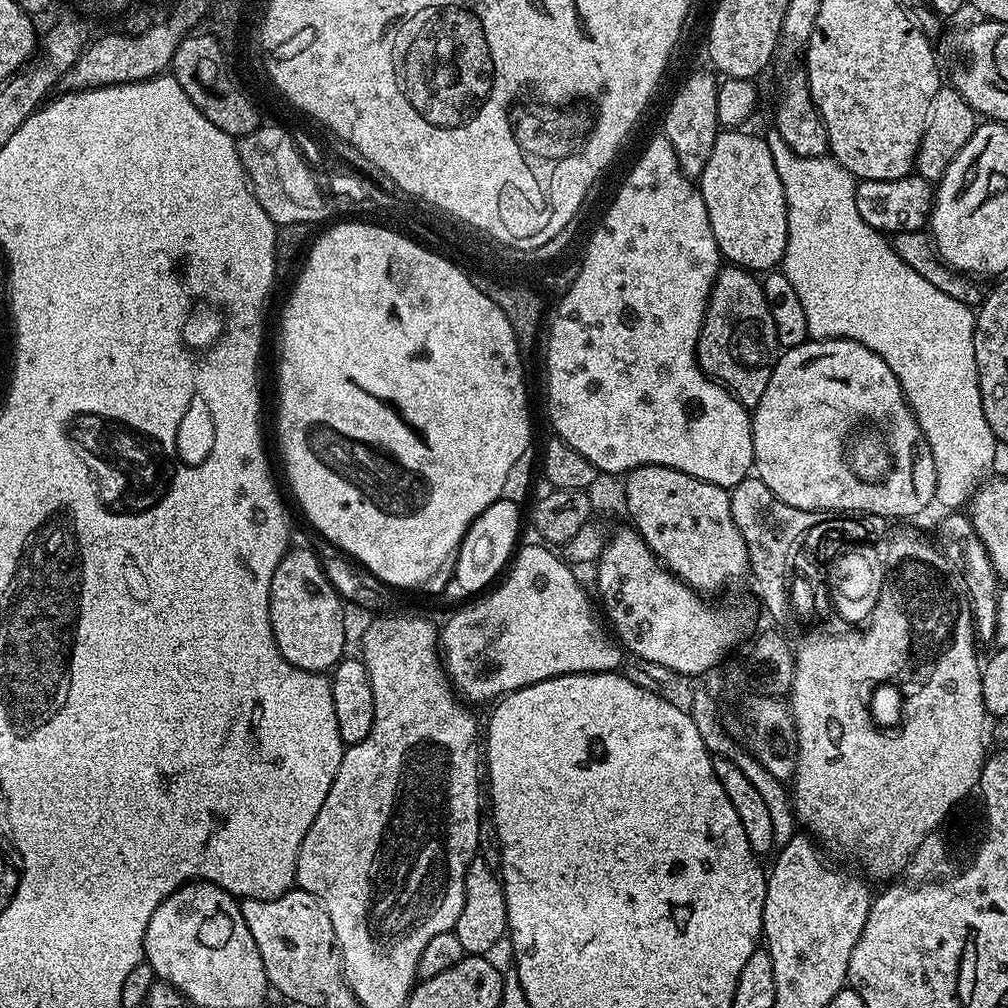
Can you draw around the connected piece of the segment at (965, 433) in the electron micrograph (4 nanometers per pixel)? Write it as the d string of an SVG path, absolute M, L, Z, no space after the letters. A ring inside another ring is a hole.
M774 130L767 133L766 139L770 146L770 154L774 158L774 170L778 170L778 178L782 182L782 190L786 194L786 206L788 207L788 237L786 238L782 271L786 278L790 278L790 286L794 286L794 291L798 294L798 299L802 302L802 310L806 310L806 326L809 337L813 340L853 340L870 350L874 350L874 354L878 354L882 358L882 362L886 362L886 366L890 366L890 370L894 370L894 374L904 391L904 396L908 400L908 407L911 408L920 427L923 443L930 446L930 454L934 458L934 470L936 471L935 503L948 508L944 510L963 509L972 499L977 488L993 471L993 469L991 470L992 463L996 460L996 448L998 449L996 435L990 430L990 422L986 422L986 414L982 414L978 366L974 358L976 318L973 309L969 305L950 298L950 294L942 294L942 290L938 290L938 286L930 286L930 282L926 282L926 278L922 278L922 274L918 274L918 270L910 270L910 266L906 266L906 262L902 262L902 258L898 258L898 254L891 246L889 237L880 229L871 228L862 218L862 214L858 214L858 206L856 205L858 181L835 158L828 154L822 156L794 154L794 150L790 150L788 143Z

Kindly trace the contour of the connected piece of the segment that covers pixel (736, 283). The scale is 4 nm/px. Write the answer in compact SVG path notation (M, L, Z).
M721 267L720 273L712 281L712 293L708 295L702 330L696 343L696 361L700 363L701 370L707 374L708 379L717 380L724 385L738 403L752 410L766 391L780 351L781 346L774 330L774 318L770 318L770 306L764 297L763 283L747 268Z

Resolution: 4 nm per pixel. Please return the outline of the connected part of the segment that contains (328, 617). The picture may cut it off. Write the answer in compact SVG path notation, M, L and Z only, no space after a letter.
M296 548L285 552L268 587L270 626L278 650L286 662L307 672L327 673L345 659L345 601L327 580L320 558L312 548Z

